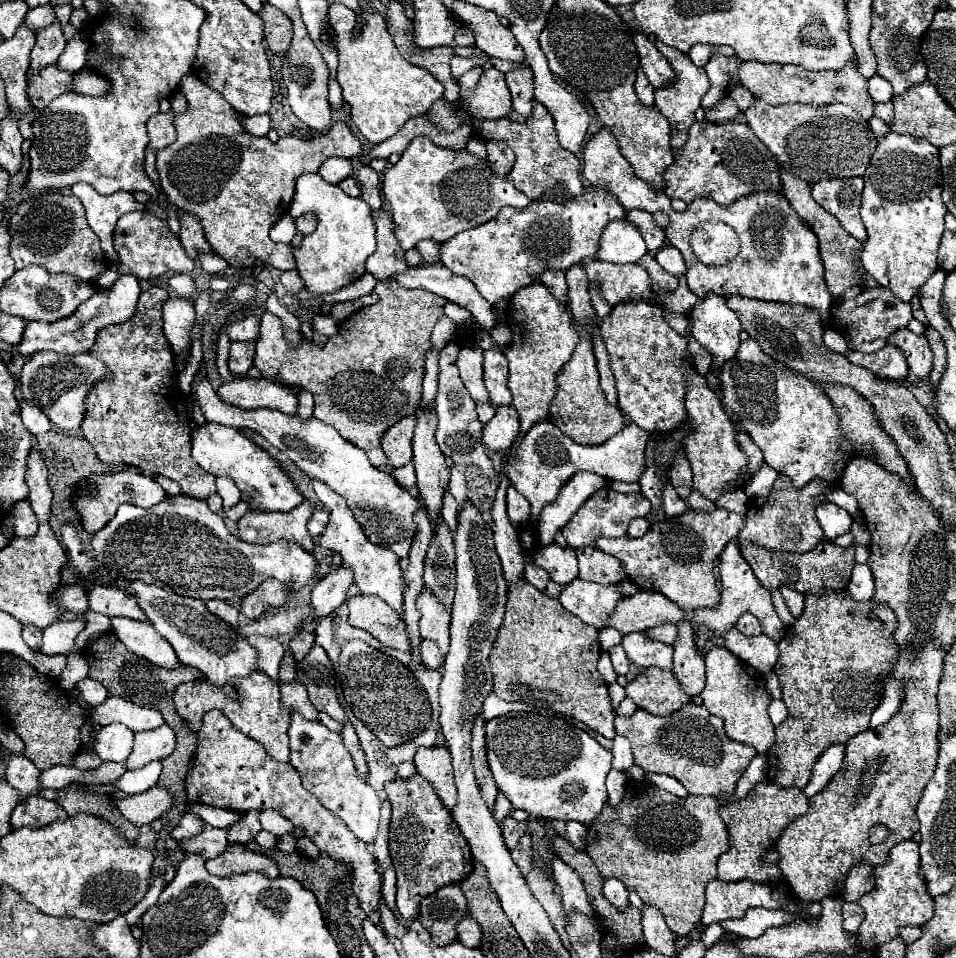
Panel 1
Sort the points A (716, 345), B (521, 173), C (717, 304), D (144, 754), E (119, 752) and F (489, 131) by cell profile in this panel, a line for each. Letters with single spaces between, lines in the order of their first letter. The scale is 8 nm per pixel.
A C
B F
D
E

